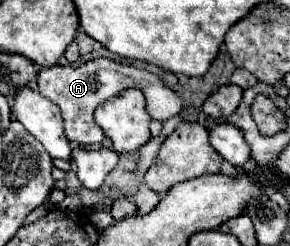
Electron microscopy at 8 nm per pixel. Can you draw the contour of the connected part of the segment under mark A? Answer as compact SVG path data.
M105 57L91 59L83 65L55 65L49 69L41 69L37 77L37 87L43 97L59 105L65 121L65 135L69 141L77 141L79 145L99 145L103 141L103 131L93 123L93 111L99 103L115 97L119 91L129 87L149 91L149 115L157 121L171 119L185 111L185 101L177 93L173 93L157 75L153 77L149 71L127 67Z

